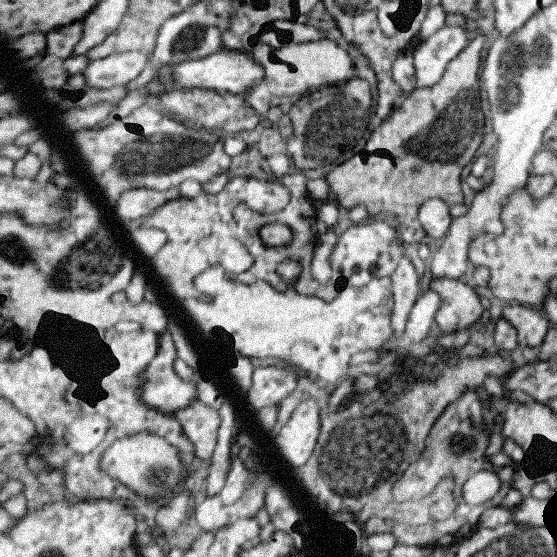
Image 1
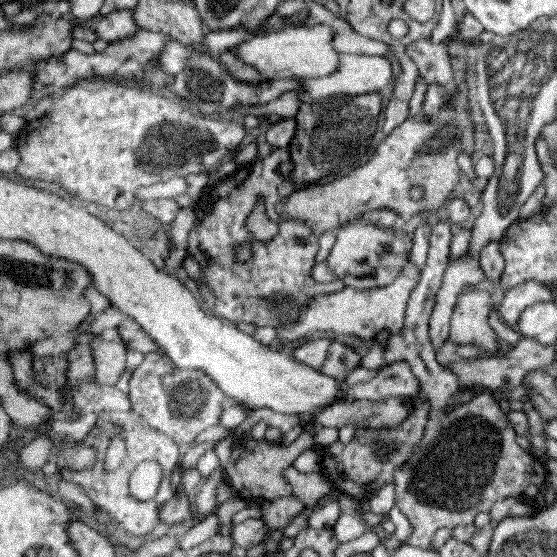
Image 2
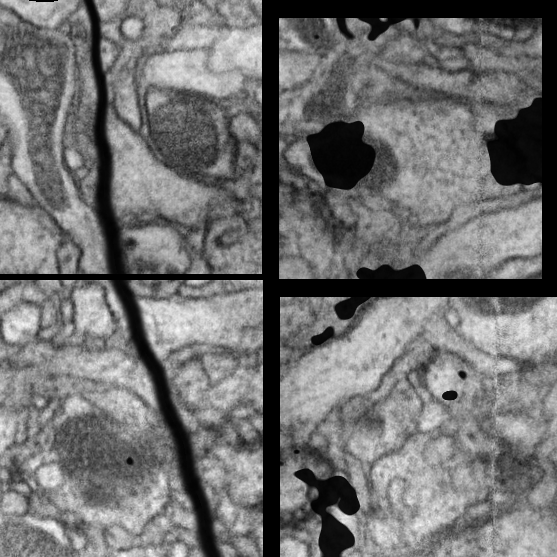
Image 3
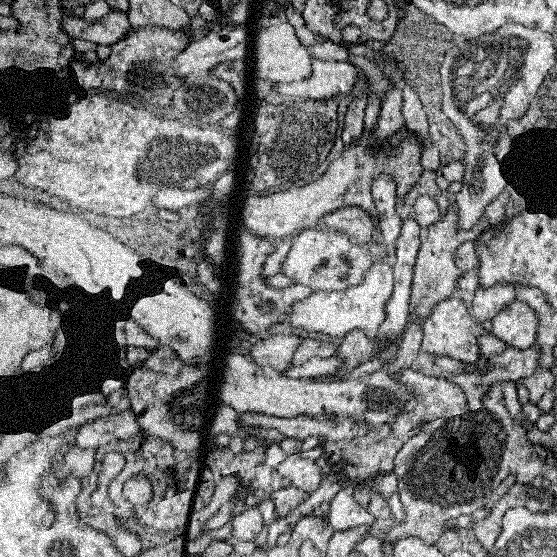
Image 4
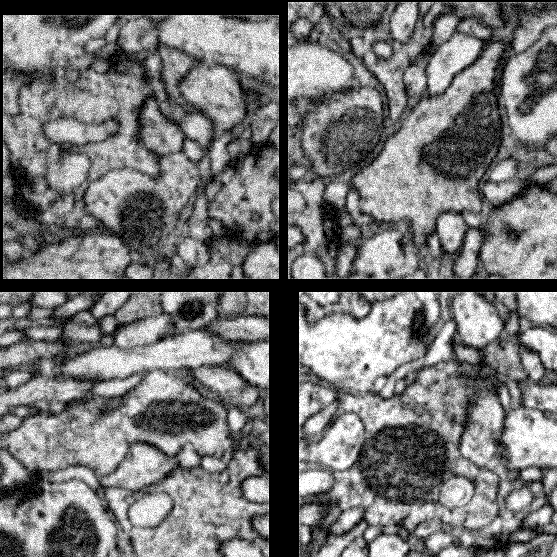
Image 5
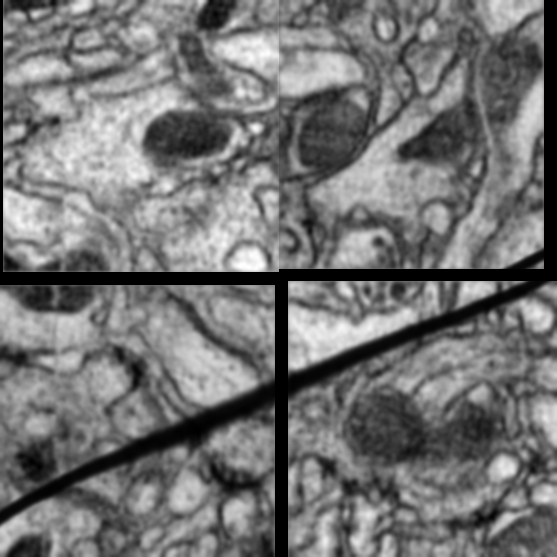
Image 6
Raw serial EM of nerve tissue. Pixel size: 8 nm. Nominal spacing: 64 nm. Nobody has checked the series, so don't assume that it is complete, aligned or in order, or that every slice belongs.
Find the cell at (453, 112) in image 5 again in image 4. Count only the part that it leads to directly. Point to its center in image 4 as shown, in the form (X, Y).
(272, 216)

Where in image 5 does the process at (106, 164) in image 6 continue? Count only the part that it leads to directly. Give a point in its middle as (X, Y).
(167, 413)

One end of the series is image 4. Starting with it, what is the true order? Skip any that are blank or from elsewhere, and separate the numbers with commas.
4, 2, 3, 6, 1, 5

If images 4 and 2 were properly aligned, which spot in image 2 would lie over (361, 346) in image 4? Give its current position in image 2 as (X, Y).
(390, 341)

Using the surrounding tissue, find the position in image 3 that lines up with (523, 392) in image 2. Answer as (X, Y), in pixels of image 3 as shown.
(34, 389)

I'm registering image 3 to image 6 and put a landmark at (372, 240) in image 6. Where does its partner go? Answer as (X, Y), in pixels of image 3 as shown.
(137, 240)

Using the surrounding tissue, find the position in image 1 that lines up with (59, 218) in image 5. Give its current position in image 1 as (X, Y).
(71, 481)

